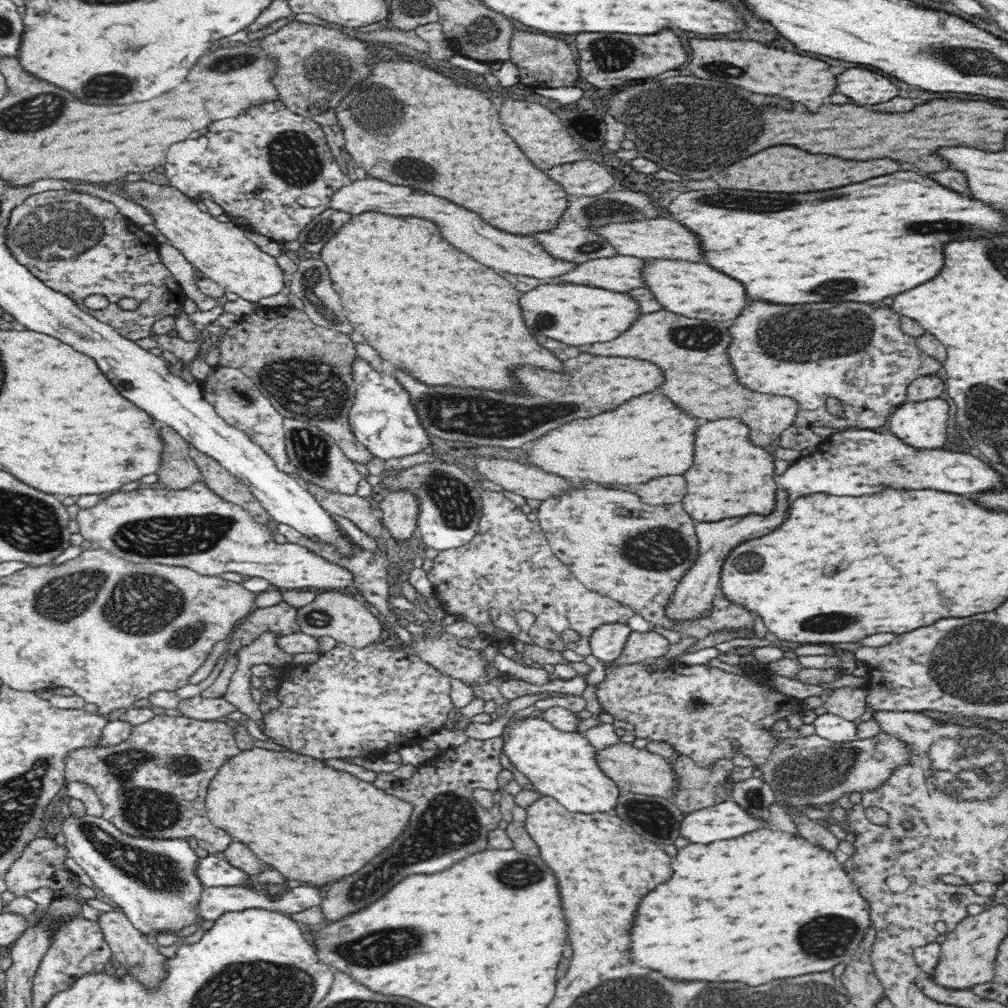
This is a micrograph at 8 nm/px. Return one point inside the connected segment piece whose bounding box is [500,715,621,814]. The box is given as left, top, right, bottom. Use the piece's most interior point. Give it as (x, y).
(560, 764)

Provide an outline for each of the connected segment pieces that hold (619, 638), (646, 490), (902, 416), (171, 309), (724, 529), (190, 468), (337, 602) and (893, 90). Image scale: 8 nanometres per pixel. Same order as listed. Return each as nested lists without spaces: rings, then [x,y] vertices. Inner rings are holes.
[[[604,623],[589,638],[592,654],[603,662],[614,661],[620,656],[630,632],[627,624]]]
[[[666,476],[636,486],[636,494],[646,504],[674,504],[686,494],[686,480],[682,476]]]
[[[938,398],[923,403],[903,403],[890,416],[889,432],[916,451],[948,446],[948,404]]]
[[[73,189],[69,190],[48,190],[44,193],[34,194],[29,196],[25,202],[22,202],[19,206],[16,206],[11,213],[9,214],[8,225],[6,228],[6,235],[4,240],[4,245],[10,250],[10,255],[21,265],[34,275],[36,280],[44,283],[48,286],[49,289],[52,289],[56,292],[62,293],[68,298],[71,298],[76,304],[88,314],[95,316],[97,319],[100,319],[101,322],[107,323],[109,326],[112,326],[116,330],[116,333],[120,334],[123,338],[136,342],[142,338],[148,338],[153,334],[153,328],[156,322],[159,322],[164,316],[168,314],[174,314],[177,308],[181,308],[180,303],[185,297],[185,294],[180,288],[175,276],[166,268],[160,259],[159,253],[157,252],[156,243],[152,235],[149,232],[144,231],[141,228],[136,227],[135,225],[129,224],[127,219],[116,209],[113,203],[106,202],[100,198],[95,198],[95,196],[88,194],[79,194],[78,192],[73,192]],[[90,296],[102,296],[108,301],[108,306],[104,308],[90,308],[86,306],[86,298]],[[122,298],[135,298],[139,301],[139,307],[136,310],[124,310],[118,306],[118,300]]]
[[[778,488],[776,490],[776,508],[768,516],[750,514],[750,516],[744,516],[744,522],[740,522],[740,518],[724,518],[720,522],[695,522],[694,528],[698,545],[696,560],[692,562],[692,566],[688,567],[688,570],[684,570],[684,574],[676,582],[674,592],[664,602],[664,617],[668,619],[672,630],[682,623],[684,625],[695,623],[711,617],[712,611],[715,609],[716,596],[720,595],[720,572],[728,550],[732,550],[732,546],[736,546],[748,538],[758,538],[758,536],[764,536],[764,534],[770,534],[772,530],[776,530],[786,520],[788,508],[790,508],[788,490]]]
[[[158,426],[157,435],[162,443],[160,467],[155,473],[158,484],[162,484],[164,489],[177,491],[202,483],[203,476],[188,454],[190,444],[168,426]]]
[[[318,591],[311,603],[297,609],[296,623],[298,623],[300,633],[315,638],[324,635],[332,636],[337,642],[356,648],[376,643],[381,632],[380,621],[369,608],[364,607],[364,604],[351,595],[344,595],[336,591]]]
[[[853,67],[852,70],[846,70],[844,74],[840,74],[836,80],[838,80],[836,92],[848,96],[852,102],[860,106],[888,102],[894,96],[898,96],[898,88],[890,80],[870,70]]]

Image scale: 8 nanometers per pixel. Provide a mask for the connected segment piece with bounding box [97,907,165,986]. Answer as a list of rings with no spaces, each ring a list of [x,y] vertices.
[[[100,908],[97,925],[100,927],[105,941],[109,944],[117,965],[121,963],[128,966],[132,974],[135,974],[149,986],[158,980],[158,976],[162,976],[162,962],[164,962],[165,957],[158,952],[160,946],[156,942],[156,934],[151,932],[146,934],[136,928],[128,915],[121,909],[115,911],[109,908]]]

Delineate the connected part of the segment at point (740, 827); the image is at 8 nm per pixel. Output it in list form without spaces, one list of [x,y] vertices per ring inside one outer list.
[[[731,800],[723,803],[687,814],[679,828],[680,836],[692,844],[708,844],[738,838],[762,826]]]

